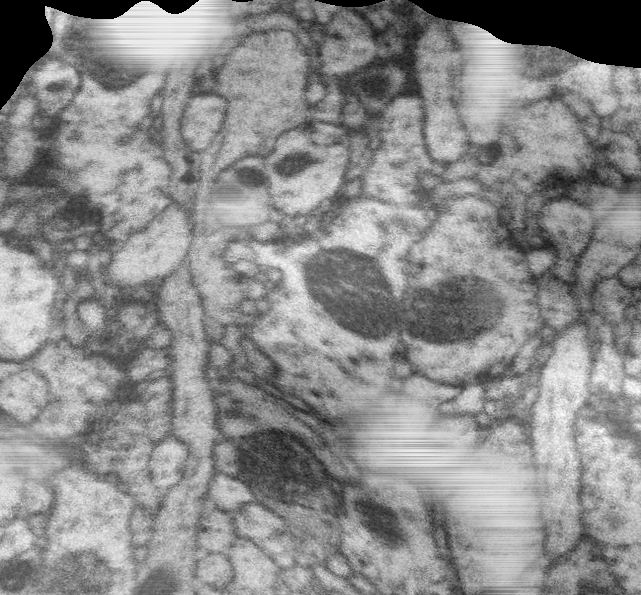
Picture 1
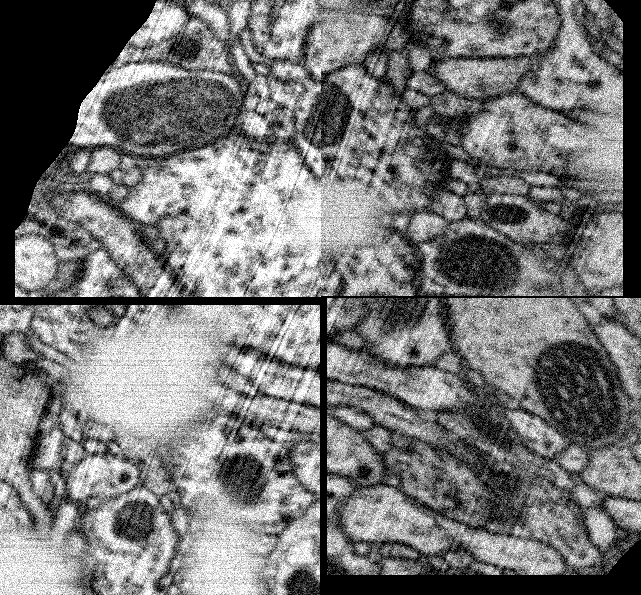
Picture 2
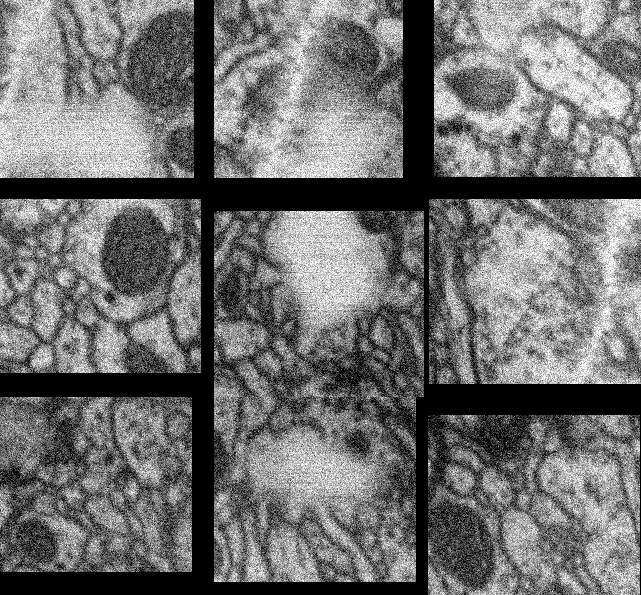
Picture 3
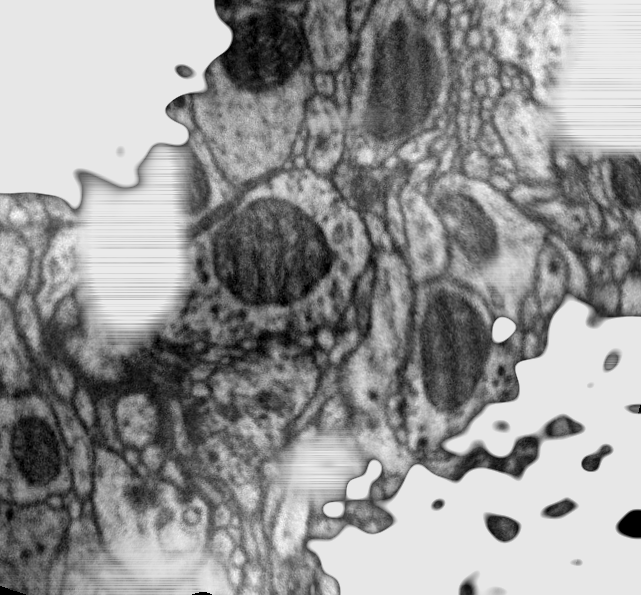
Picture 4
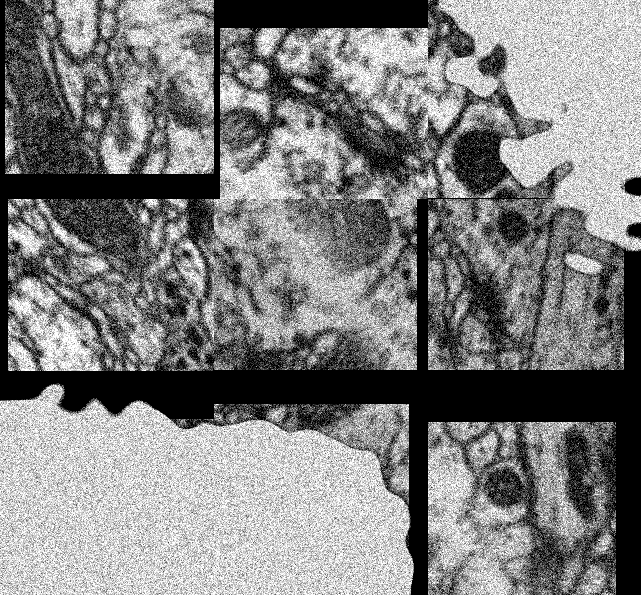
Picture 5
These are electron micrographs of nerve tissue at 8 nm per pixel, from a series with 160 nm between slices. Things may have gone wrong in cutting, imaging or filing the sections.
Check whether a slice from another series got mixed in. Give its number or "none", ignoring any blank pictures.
1

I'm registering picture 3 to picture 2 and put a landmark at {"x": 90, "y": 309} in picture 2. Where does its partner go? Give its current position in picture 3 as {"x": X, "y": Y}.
{"x": 172, "y": 441}

